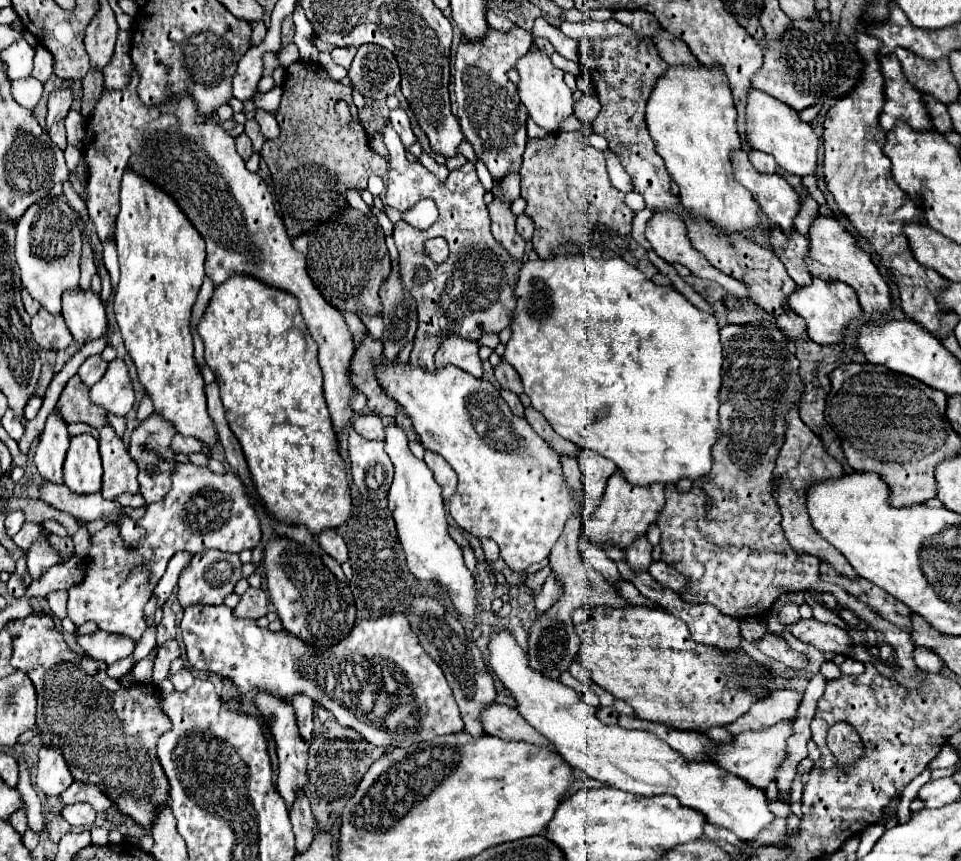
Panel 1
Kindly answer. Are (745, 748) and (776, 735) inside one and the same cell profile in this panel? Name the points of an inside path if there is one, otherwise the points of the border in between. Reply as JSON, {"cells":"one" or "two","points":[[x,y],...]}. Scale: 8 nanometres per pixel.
{"cells":"one","points":[[747,753]]}

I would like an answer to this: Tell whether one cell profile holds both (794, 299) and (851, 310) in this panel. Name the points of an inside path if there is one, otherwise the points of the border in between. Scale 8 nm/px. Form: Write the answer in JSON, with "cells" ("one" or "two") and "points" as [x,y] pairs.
{"cells":"one","points":[[822,306]]}

